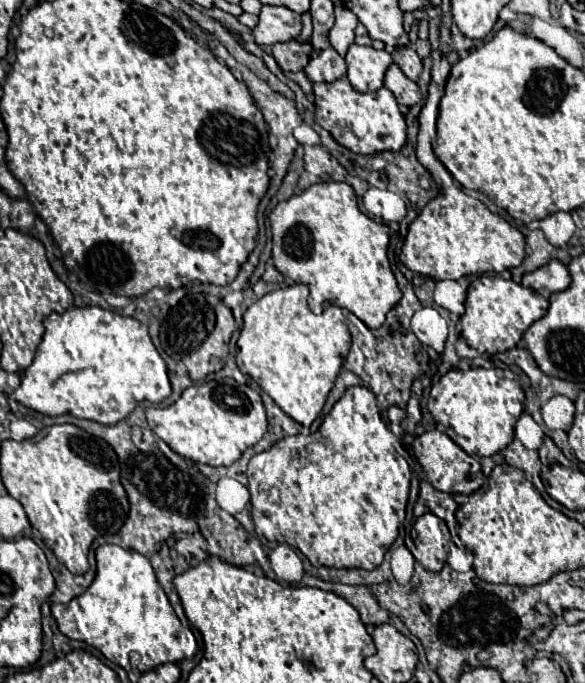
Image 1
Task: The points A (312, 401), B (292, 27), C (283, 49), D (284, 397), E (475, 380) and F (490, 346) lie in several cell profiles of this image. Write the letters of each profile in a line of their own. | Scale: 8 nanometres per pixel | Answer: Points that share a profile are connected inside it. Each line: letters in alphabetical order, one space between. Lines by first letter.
A D
B
C
E
F

